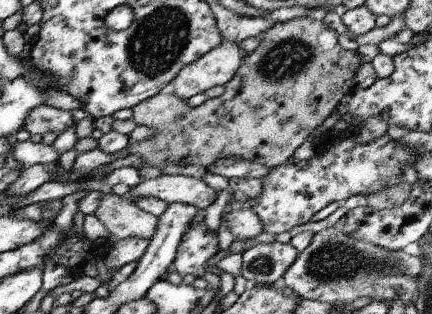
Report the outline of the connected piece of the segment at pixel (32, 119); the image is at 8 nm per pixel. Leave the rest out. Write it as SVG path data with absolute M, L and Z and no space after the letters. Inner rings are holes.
M37 105L27 112L23 119L22 128L31 134L45 136L46 132L59 134L69 125L75 126L77 122L71 118L69 111L62 111L48 107L47 105Z

